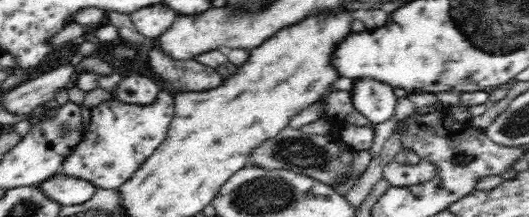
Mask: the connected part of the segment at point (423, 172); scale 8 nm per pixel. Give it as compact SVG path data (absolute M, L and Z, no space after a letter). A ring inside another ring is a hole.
M393 160L383 168L383 178L388 181L390 185L389 187L409 187L412 185L419 185L420 183L425 183L426 181L429 181L432 177L435 177L436 171L437 168L435 168L433 164L426 161L421 161L417 165L411 165L408 163L400 164Z

